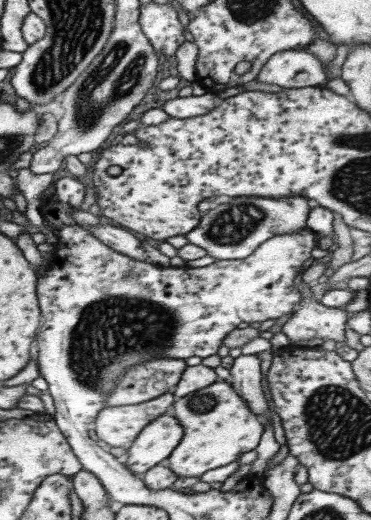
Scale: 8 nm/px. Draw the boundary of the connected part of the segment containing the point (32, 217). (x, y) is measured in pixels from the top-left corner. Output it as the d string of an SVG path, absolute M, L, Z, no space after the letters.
M20 168L17 171L17 186L27 201L27 220L30 222L30 225L42 228L41 233L45 235L46 243L56 244L58 238L53 231L44 227L44 220L40 210L42 205L40 194L43 194L44 190L53 184L54 173L32 174L28 168Z

